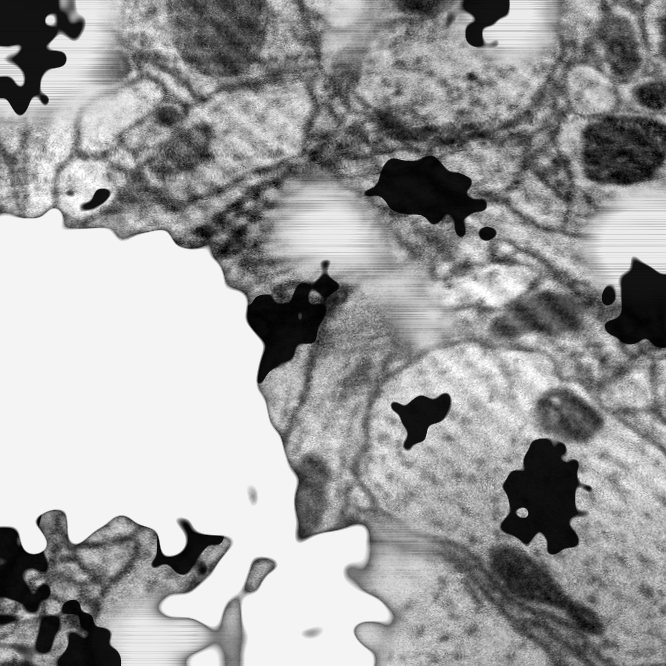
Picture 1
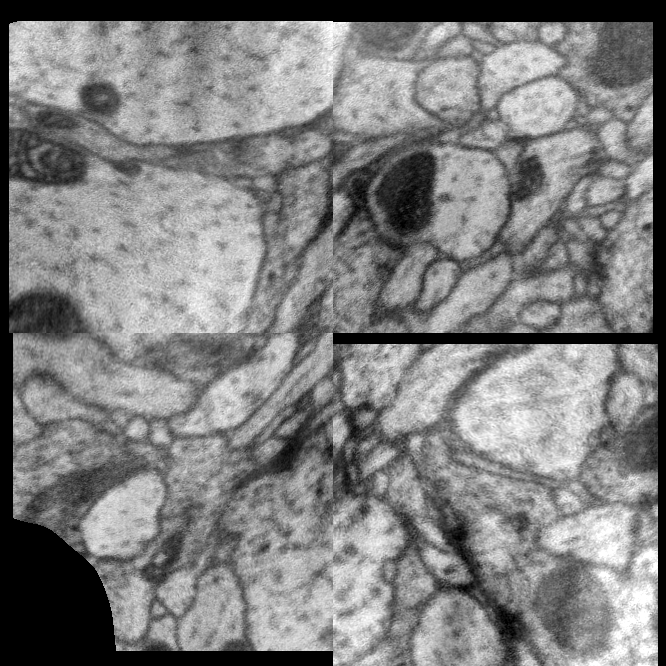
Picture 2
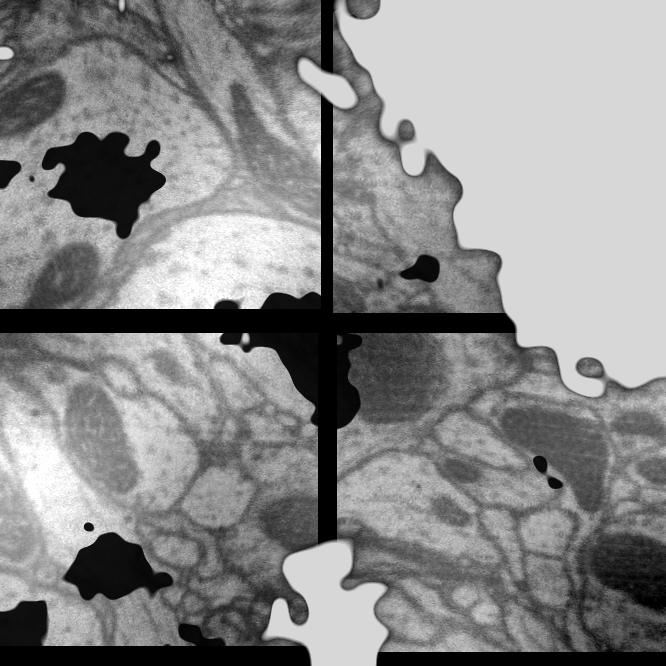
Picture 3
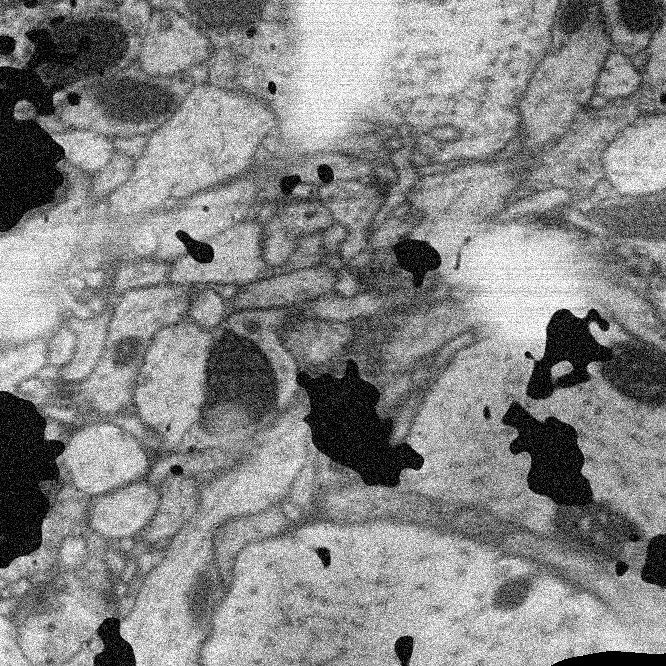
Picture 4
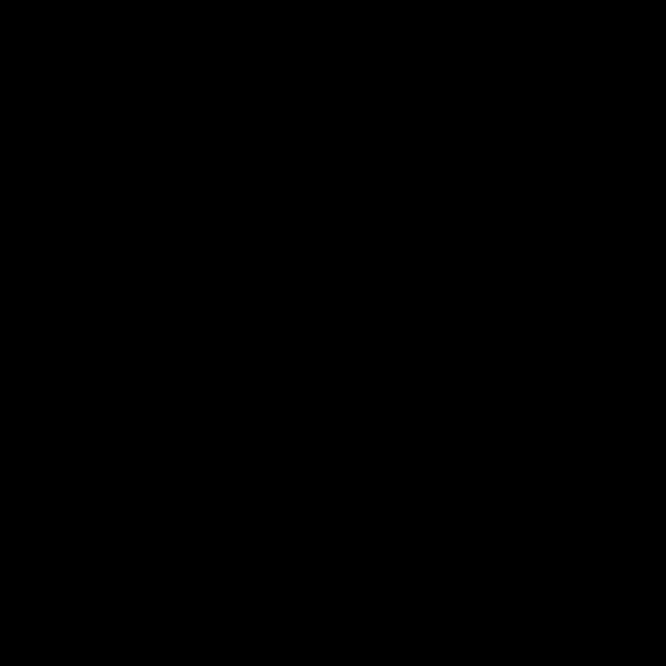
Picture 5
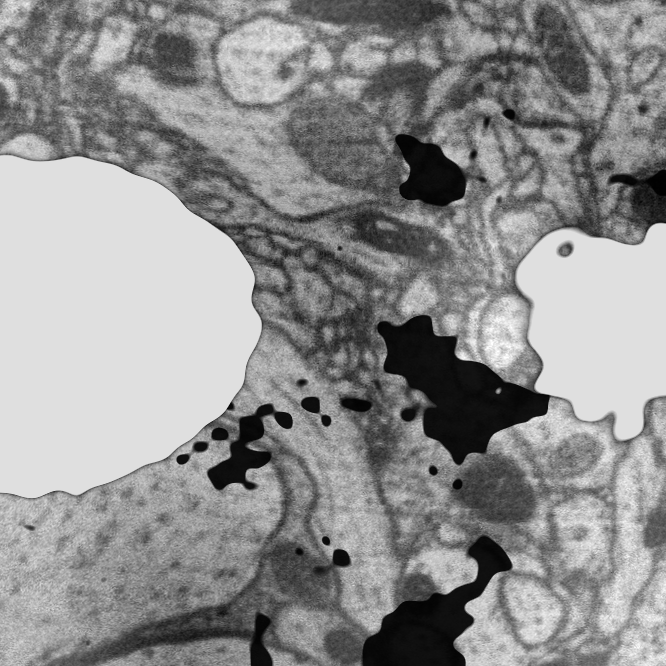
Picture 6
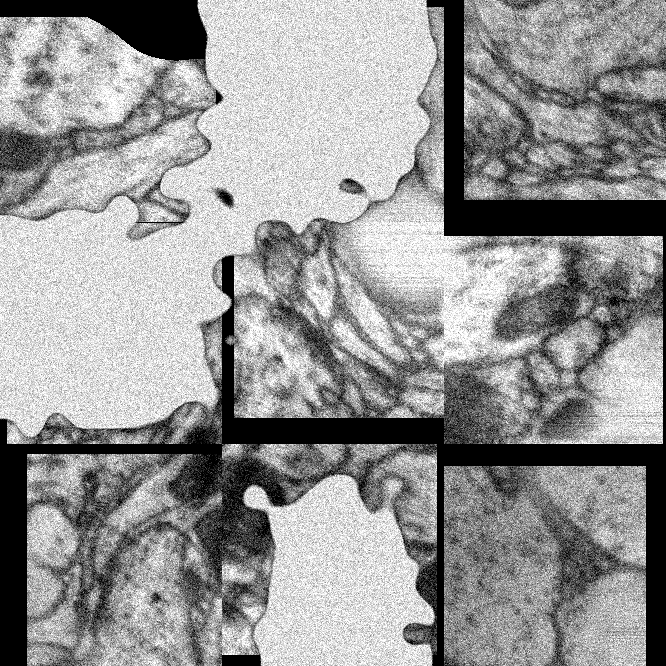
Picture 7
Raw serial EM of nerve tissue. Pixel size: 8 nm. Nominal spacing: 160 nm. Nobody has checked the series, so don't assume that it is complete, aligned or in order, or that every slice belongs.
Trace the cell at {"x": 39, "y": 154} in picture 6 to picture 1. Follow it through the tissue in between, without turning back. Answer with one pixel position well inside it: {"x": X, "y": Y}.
{"x": 590, "y": 91}

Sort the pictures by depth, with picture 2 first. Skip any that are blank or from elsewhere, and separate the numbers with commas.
2, 4, 3, 1, 7, 6

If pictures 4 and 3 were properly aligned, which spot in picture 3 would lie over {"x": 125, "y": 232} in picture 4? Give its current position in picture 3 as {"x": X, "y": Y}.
{"x": 513, "y": 598}

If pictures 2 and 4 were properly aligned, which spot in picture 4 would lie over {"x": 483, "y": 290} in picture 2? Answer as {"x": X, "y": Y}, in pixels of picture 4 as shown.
{"x": 175, "y": 270}

